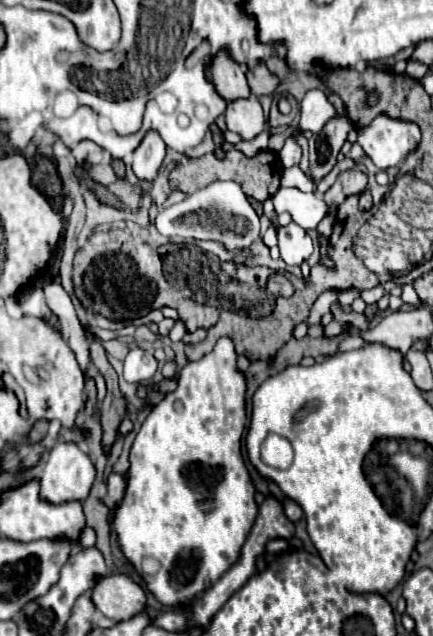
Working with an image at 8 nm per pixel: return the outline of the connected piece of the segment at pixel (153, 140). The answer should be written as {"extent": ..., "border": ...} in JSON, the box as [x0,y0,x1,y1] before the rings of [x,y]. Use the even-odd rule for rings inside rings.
{"extent":[132,133,166,181],"border":[[[148,133],[140,147],[134,151],[132,171],[140,181],[154,181],[166,157],[166,145],[158,133]]]}

